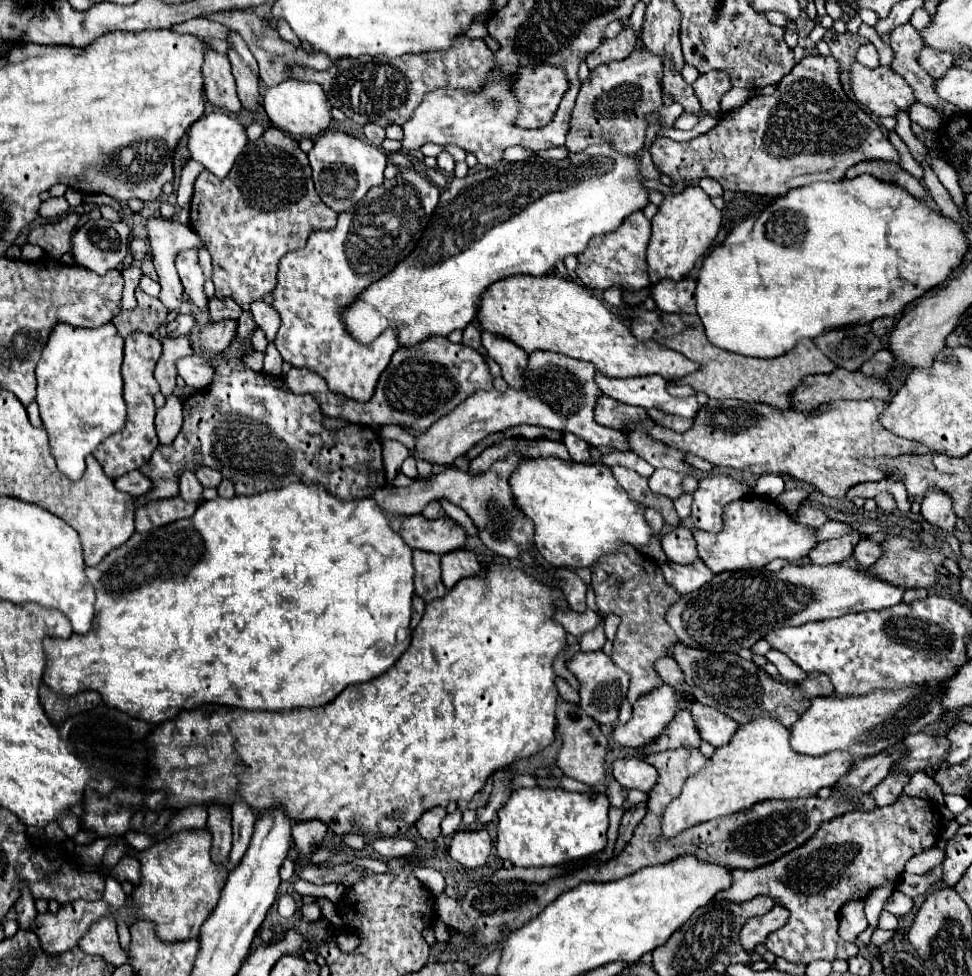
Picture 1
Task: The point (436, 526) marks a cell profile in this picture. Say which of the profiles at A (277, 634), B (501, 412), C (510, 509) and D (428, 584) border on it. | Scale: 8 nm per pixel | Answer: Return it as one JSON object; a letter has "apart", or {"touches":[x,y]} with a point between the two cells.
{"A":{"touches":[404,541]},"B":"apart","C":{"touches":[412,514]},"D":{"touches":[426,551]}}

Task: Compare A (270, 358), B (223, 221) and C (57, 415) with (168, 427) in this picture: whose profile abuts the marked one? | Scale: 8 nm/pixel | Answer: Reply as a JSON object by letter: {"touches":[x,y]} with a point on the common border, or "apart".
{"A":"apart","B":"apart","C":"apart"}

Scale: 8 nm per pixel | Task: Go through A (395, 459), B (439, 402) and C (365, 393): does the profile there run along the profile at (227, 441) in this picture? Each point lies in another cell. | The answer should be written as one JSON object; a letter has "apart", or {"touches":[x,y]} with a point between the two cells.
{"A":{"touches":[382,463]},"B":{"touches":[302,394]},"C":"apart"}

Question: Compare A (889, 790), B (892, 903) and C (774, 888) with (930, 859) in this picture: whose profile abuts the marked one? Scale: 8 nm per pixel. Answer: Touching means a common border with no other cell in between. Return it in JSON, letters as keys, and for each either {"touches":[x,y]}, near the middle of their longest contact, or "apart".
{"A":"apart","B":"apart","C":{"touches":[916,854]}}

